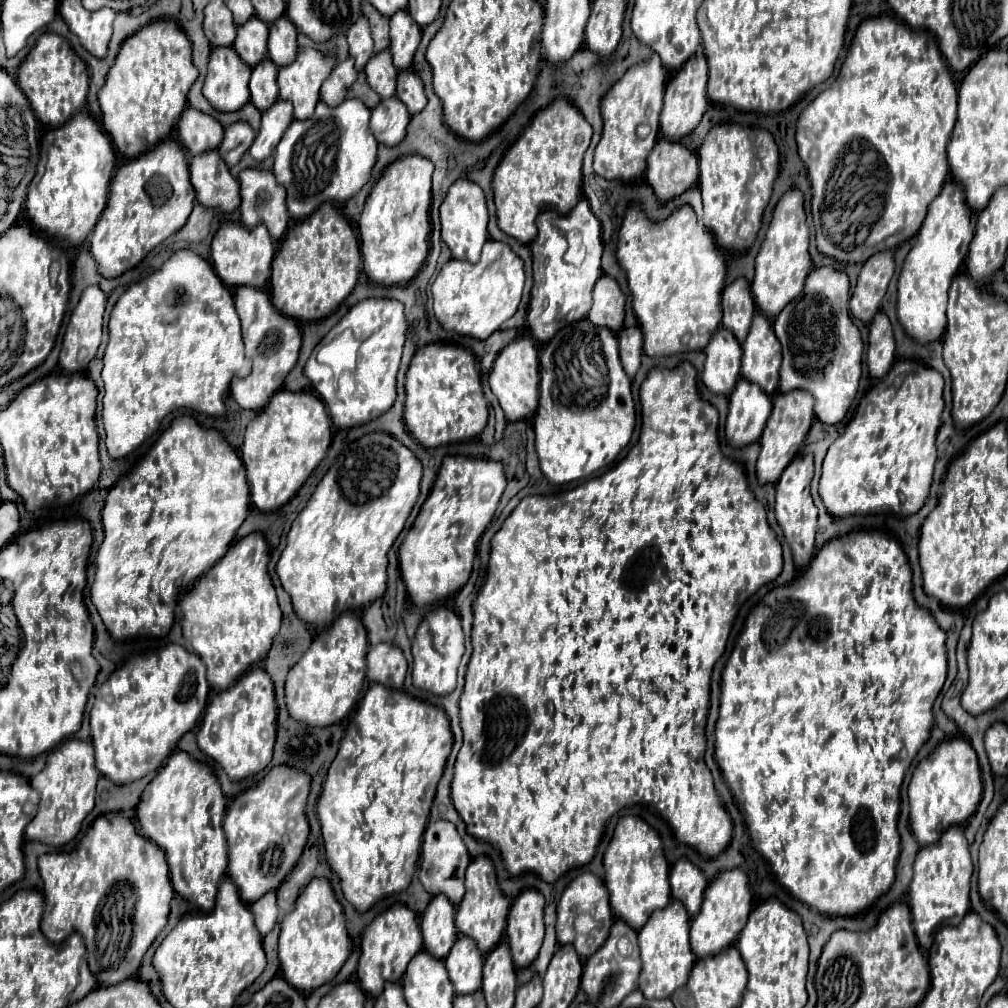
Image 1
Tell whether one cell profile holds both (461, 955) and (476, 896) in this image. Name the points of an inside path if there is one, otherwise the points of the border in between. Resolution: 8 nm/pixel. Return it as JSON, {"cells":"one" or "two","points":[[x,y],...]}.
{"cells":"two","points":[[460,934],[464,935],[465,937],[470,937],[473,941],[475,941],[477,947],[479,948],[479,951],[484,956]]}

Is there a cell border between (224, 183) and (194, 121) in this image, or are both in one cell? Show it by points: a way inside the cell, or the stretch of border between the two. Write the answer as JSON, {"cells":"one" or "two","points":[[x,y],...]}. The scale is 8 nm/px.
{"cells":"two","points":[[190,158],[195,158],[196,156],[199,156],[200,154],[206,153],[208,151],[217,150]]}

